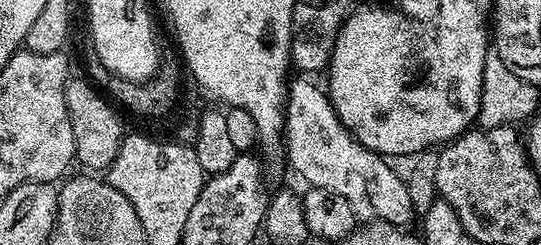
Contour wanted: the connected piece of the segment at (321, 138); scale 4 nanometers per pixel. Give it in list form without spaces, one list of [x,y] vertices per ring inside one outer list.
[[[303,78],[307,80],[295,80],[290,81],[287,90],[287,99],[285,103],[285,111],[283,114],[283,139],[285,141],[285,160],[295,172],[300,172],[303,175],[304,185],[320,188],[321,190],[333,190],[333,194],[341,194],[341,198],[345,198],[345,202],[349,202],[349,206],[353,206],[353,214],[355,215],[356,221],[359,222],[370,222],[372,220],[383,220],[387,224],[394,224],[396,226],[407,226],[407,223],[411,219],[416,219],[417,213],[413,205],[411,205],[411,200],[409,196],[409,190],[405,188],[405,183],[401,182],[400,178],[397,178],[396,174],[390,169],[390,163],[384,157],[380,156],[379,153],[369,150],[361,142],[357,142],[355,137],[351,135],[351,132],[344,124],[339,120],[339,115],[335,113],[335,107],[331,105],[330,95],[326,91],[323,92],[314,84],[313,79]]]

